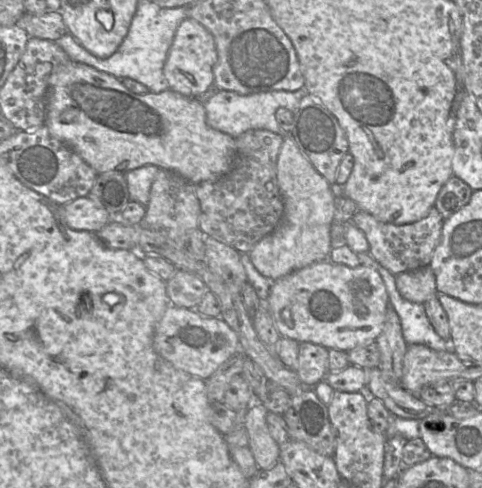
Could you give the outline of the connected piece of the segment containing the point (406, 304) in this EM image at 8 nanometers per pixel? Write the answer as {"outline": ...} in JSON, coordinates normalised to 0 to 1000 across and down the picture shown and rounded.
{"outline":[[[763,516],[741,518],[749,543],[780,551],[790,564],[807,605],[809,627],[828,645],[838,697],[849,705],[876,705],[907,719],[936,715],[934,697],[923,697],[902,678],[878,621],[838,613],[824,588],[820,564],[786,541]]]}

